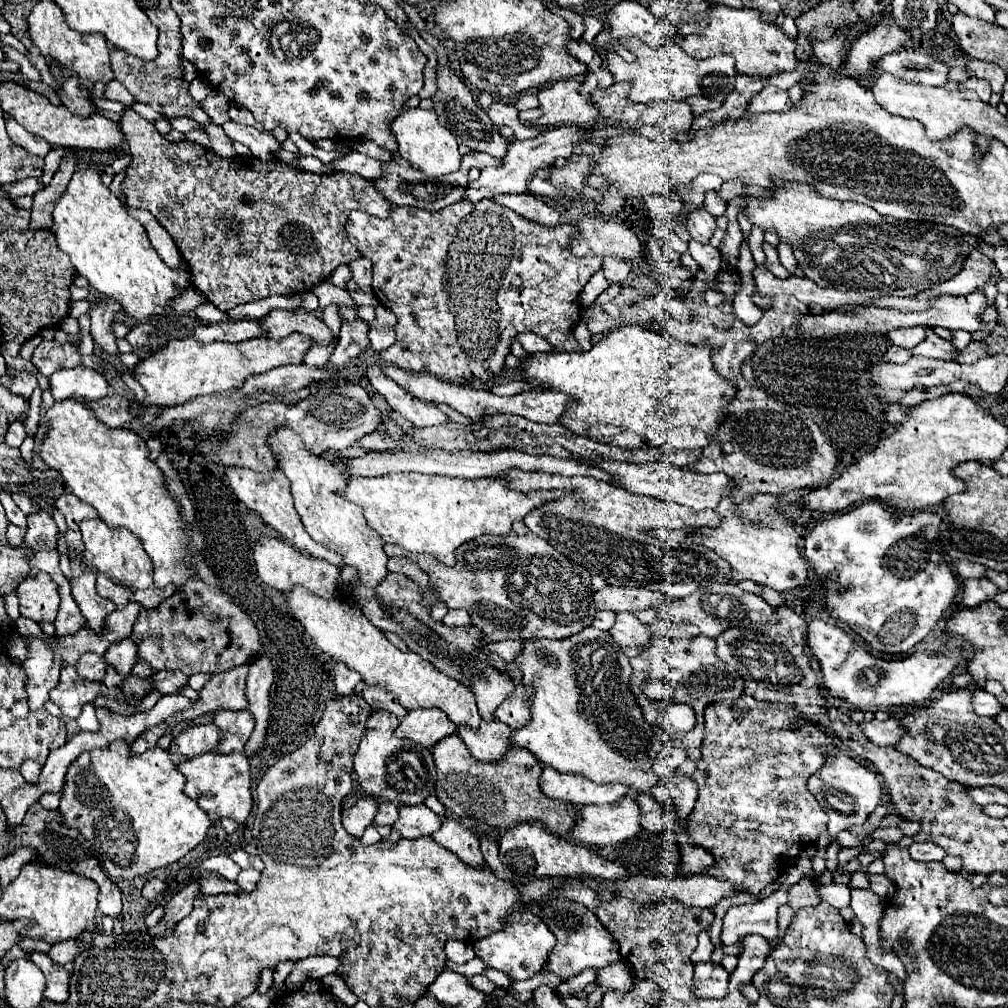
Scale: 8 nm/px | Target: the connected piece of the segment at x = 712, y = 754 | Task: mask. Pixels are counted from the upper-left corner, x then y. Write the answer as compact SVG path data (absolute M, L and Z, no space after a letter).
M743 696L739 700L729 700L729 702L713 702L705 708L705 738L703 738L703 744L701 744L701 760L697 762L697 772L691 776L695 778L697 786L699 786L699 796L697 796L697 802L695 802L695 808L693 812L689 814L689 824L687 826L687 836L693 844L705 848L707 852L713 854L715 858L715 864L711 868L707 868L707 874L709 876L715 876L719 880L727 880L731 884L737 884L743 888L743 892L747 894L759 894L761 888L769 882L773 882L779 872L781 872L781 862L789 860L789 858L795 858L801 854L801 850L807 846L807 844L813 844L821 834L827 832L828 817L824 810L821 810L819 802L815 800L815 796L807 790L807 780L811 778L811 774L815 774L823 764L825 764L825 750L827 748L837 748L835 744L835 738L829 736L821 726L817 724L799 724L803 718L799 716L799 706L789 706L789 704L769 704L769 702L761 702L761 700L755 700L753 696Z

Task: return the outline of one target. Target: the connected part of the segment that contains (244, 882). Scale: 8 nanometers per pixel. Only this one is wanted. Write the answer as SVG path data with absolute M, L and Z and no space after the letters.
M249 868L249 870L241 870L239 878L237 878L237 884L245 890L245 892L251 892L255 888L255 884L259 882L261 874L255 870L255 868Z

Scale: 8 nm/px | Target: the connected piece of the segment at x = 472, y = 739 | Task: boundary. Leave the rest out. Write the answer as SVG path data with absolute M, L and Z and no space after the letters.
M481 720L479 728L469 728L469 724L463 724L457 728L457 734L467 744L469 752L483 762L501 760L511 746L511 728L499 720Z

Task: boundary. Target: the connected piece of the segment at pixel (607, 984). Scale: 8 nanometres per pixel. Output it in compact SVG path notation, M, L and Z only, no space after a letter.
M617 960L615 964L611 964L607 968L601 968L597 974L599 974L599 982L603 986L603 992L605 990L625 992L633 984L633 972L623 960Z

